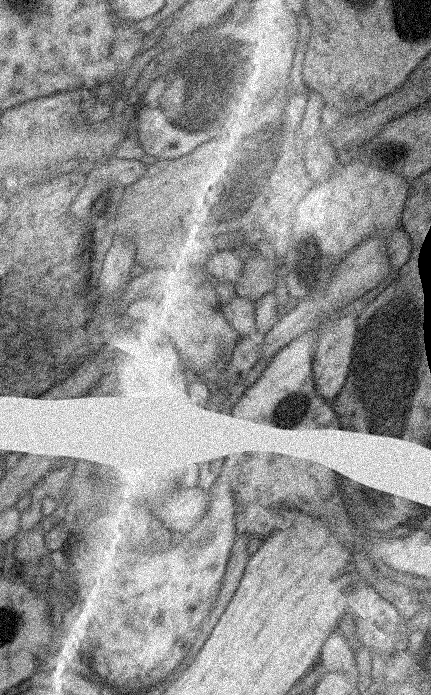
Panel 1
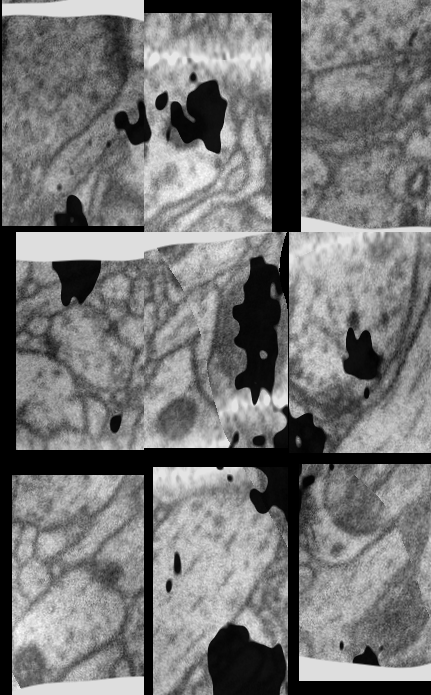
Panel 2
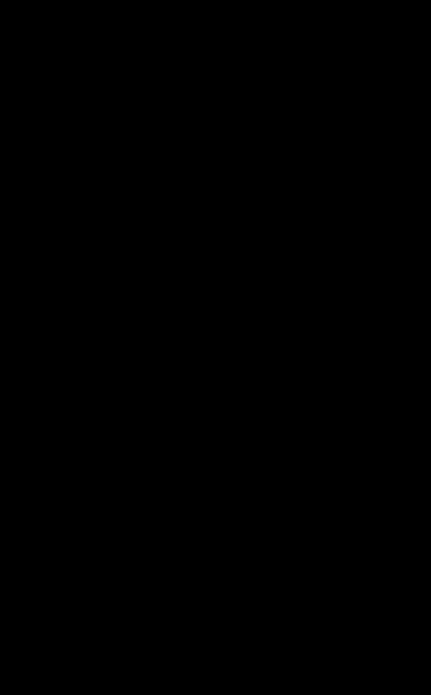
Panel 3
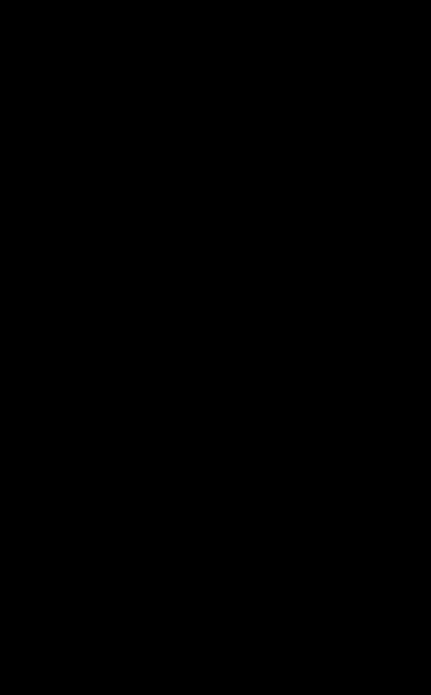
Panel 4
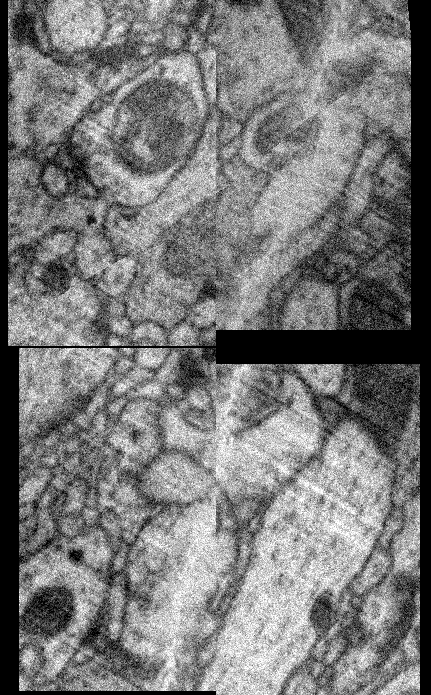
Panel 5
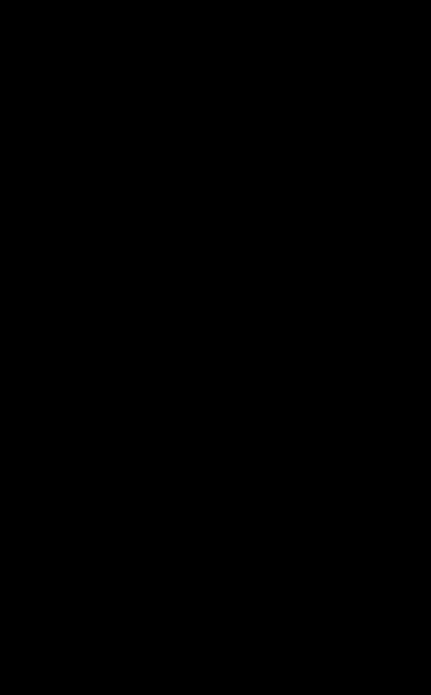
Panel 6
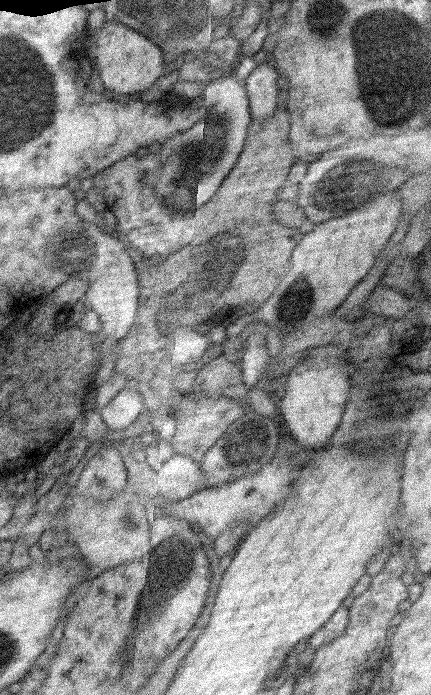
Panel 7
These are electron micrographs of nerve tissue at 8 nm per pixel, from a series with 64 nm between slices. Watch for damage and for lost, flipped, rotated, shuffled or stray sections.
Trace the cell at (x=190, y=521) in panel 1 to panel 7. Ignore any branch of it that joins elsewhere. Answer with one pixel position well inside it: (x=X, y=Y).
(x=109, y=533)

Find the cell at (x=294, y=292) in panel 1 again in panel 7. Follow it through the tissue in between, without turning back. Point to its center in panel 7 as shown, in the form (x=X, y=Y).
(x=331, y=259)

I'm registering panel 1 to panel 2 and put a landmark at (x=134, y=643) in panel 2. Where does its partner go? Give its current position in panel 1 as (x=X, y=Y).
(x=412, y=221)

